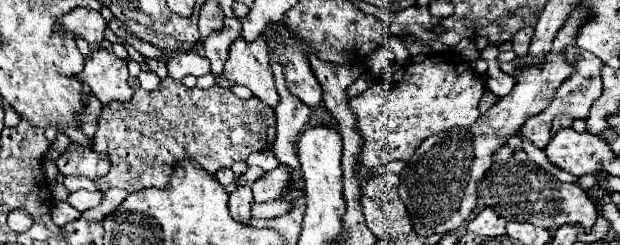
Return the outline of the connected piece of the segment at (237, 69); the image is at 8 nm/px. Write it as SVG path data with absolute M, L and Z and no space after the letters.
M240 37L230 47L230 57L224 65L224 77L232 83L248 87L262 103L276 107L280 97L268 59L268 47L262 37L258 37L250 45Z

